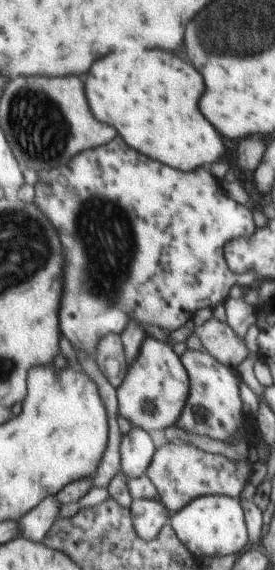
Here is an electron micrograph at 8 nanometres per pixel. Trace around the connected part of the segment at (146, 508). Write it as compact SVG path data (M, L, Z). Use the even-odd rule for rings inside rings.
M134 499L131 510L136 531L142 539L148 541L156 539L164 526L171 522L168 506L159 499Z

